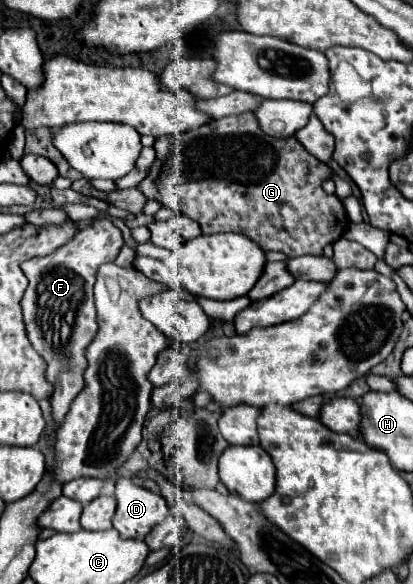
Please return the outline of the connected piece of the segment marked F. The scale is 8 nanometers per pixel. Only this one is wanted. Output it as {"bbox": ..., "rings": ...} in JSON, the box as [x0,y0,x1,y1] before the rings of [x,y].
{"bbox":[22,219,122,425],"rings":[[[94,219],[86,229],[80,231],[80,235],[56,249],[52,255],[22,263],[22,271],[30,281],[22,299],[24,323],[30,343],[48,365],[46,375],[54,385],[50,405],[58,425],[68,413],[72,399],[84,387],[84,349],[96,335],[96,309],[92,295],[96,269],[100,263],[114,261],[122,243],[122,231],[110,219]]]}

